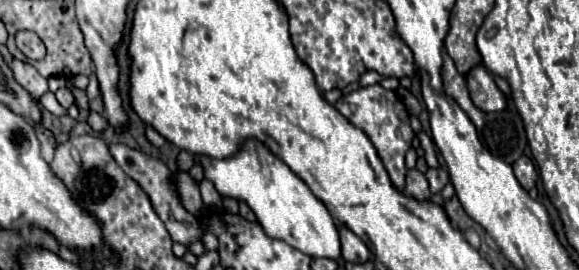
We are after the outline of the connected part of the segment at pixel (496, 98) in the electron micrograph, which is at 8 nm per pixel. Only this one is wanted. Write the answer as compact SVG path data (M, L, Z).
M482 64L474 66L474 70L470 70L466 74L466 82L468 82L470 98L480 110L498 112L498 110L506 108L504 94L498 90L494 78L486 72L486 68Z

